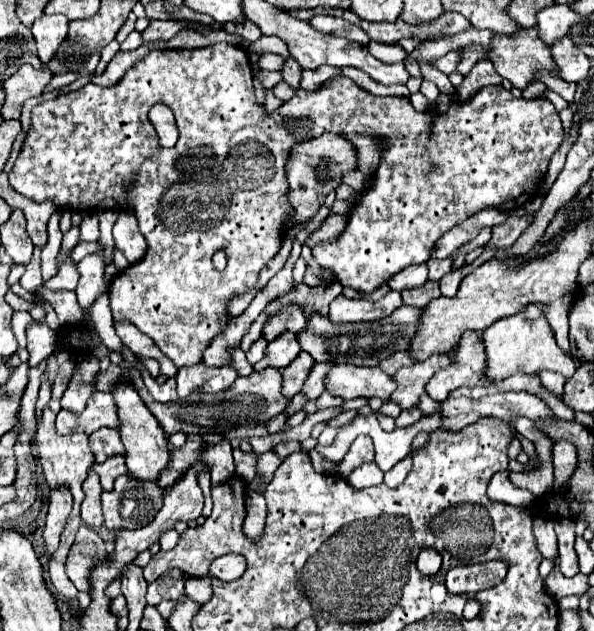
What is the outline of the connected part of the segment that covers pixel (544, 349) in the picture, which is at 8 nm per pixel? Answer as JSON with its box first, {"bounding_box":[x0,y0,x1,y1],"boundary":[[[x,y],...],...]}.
{"bounding_box":[482,303,576,381],"boundary":[[[540,303],[526,305],[520,313],[498,319],[498,323],[494,323],[492,327],[488,327],[482,333],[482,339],[486,345],[486,355],[488,355],[486,375],[490,375],[490,379],[502,381],[516,373],[526,373],[526,375],[538,377],[540,371],[554,371],[564,377],[574,375],[576,363],[574,363],[574,359],[570,359],[570,355],[566,355],[558,347],[558,343],[554,339],[554,331],[546,319],[544,309],[546,307]]]}

